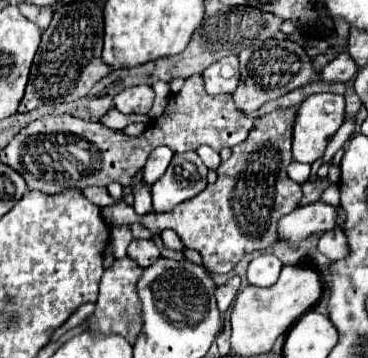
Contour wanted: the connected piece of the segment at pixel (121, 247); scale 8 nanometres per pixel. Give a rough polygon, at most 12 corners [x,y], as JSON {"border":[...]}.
{"border":[[130,225],[112,229],[110,244],[116,259],[127,255]]}

